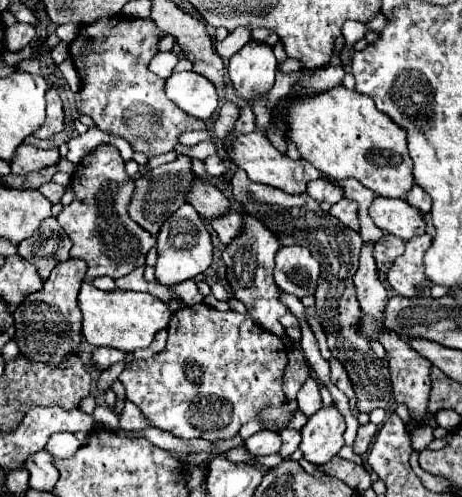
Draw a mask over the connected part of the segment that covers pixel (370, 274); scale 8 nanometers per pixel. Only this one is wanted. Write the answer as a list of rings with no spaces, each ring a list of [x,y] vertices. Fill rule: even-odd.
[[[363,242],[361,256],[359,256],[359,270],[353,280],[357,286],[357,298],[361,302],[361,310],[381,320],[381,310],[385,310],[385,302],[387,302],[387,290],[377,276],[373,242]]]

